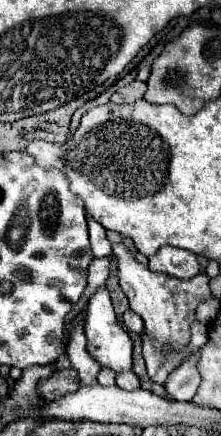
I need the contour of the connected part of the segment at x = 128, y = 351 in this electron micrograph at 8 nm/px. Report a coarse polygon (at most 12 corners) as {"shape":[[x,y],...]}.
{"shape":[[107,288],[87,304],[87,350],[103,368],[129,372],[133,342]]}

